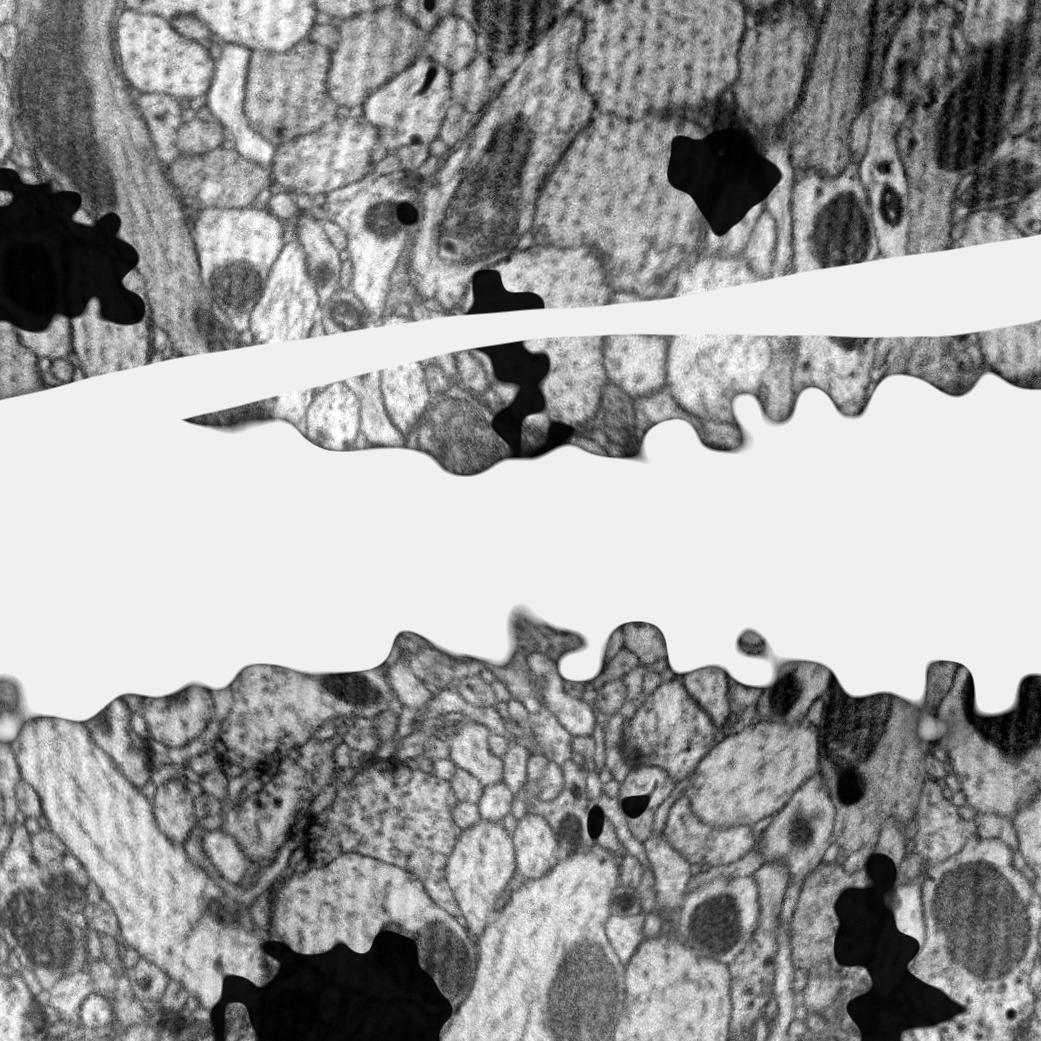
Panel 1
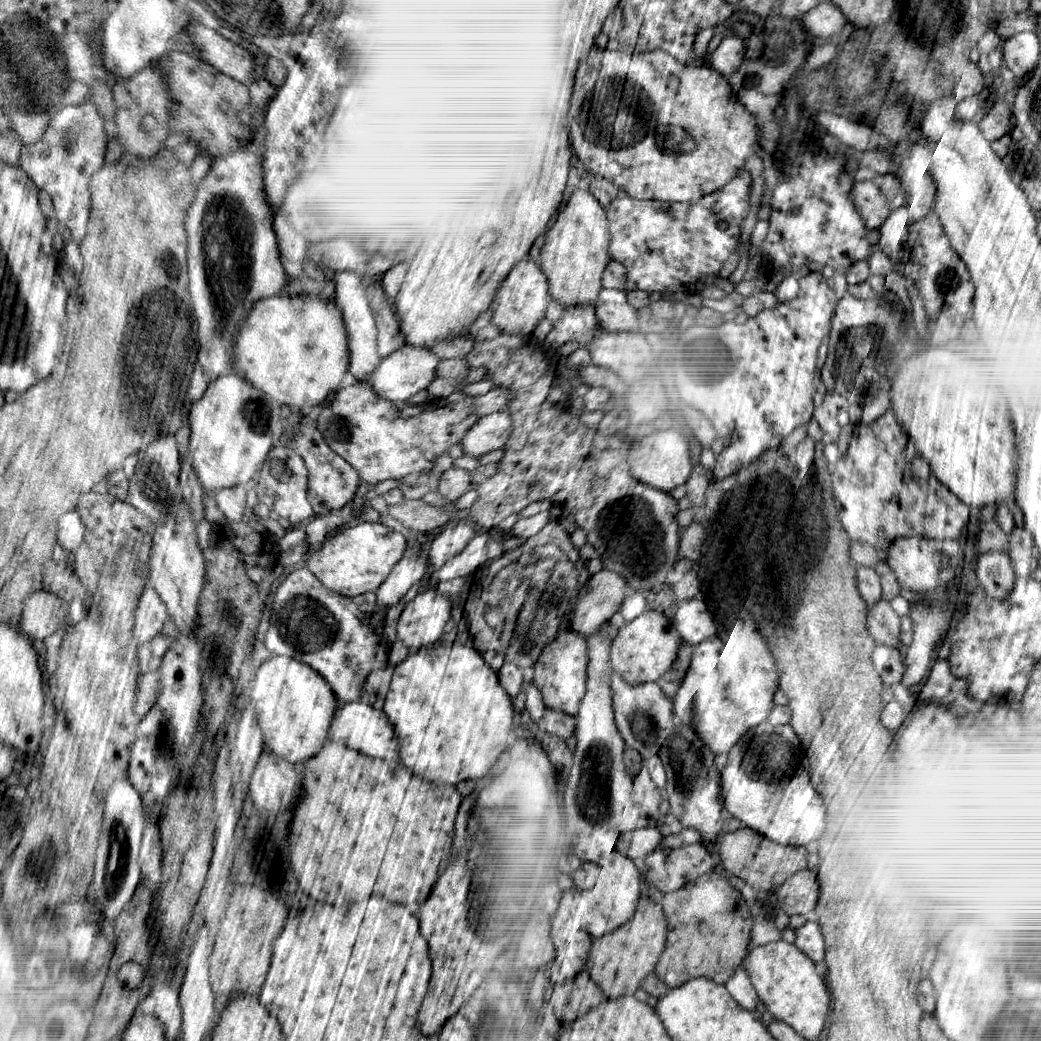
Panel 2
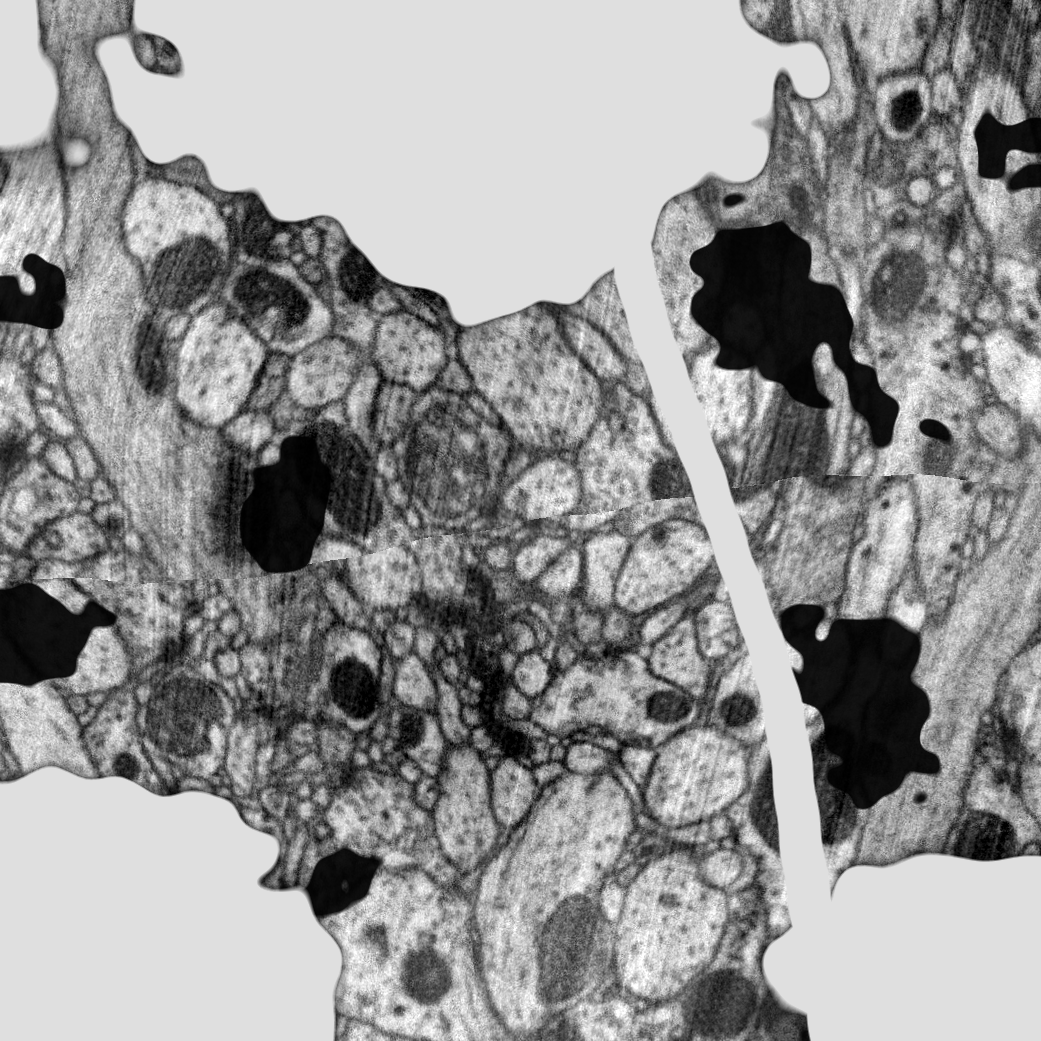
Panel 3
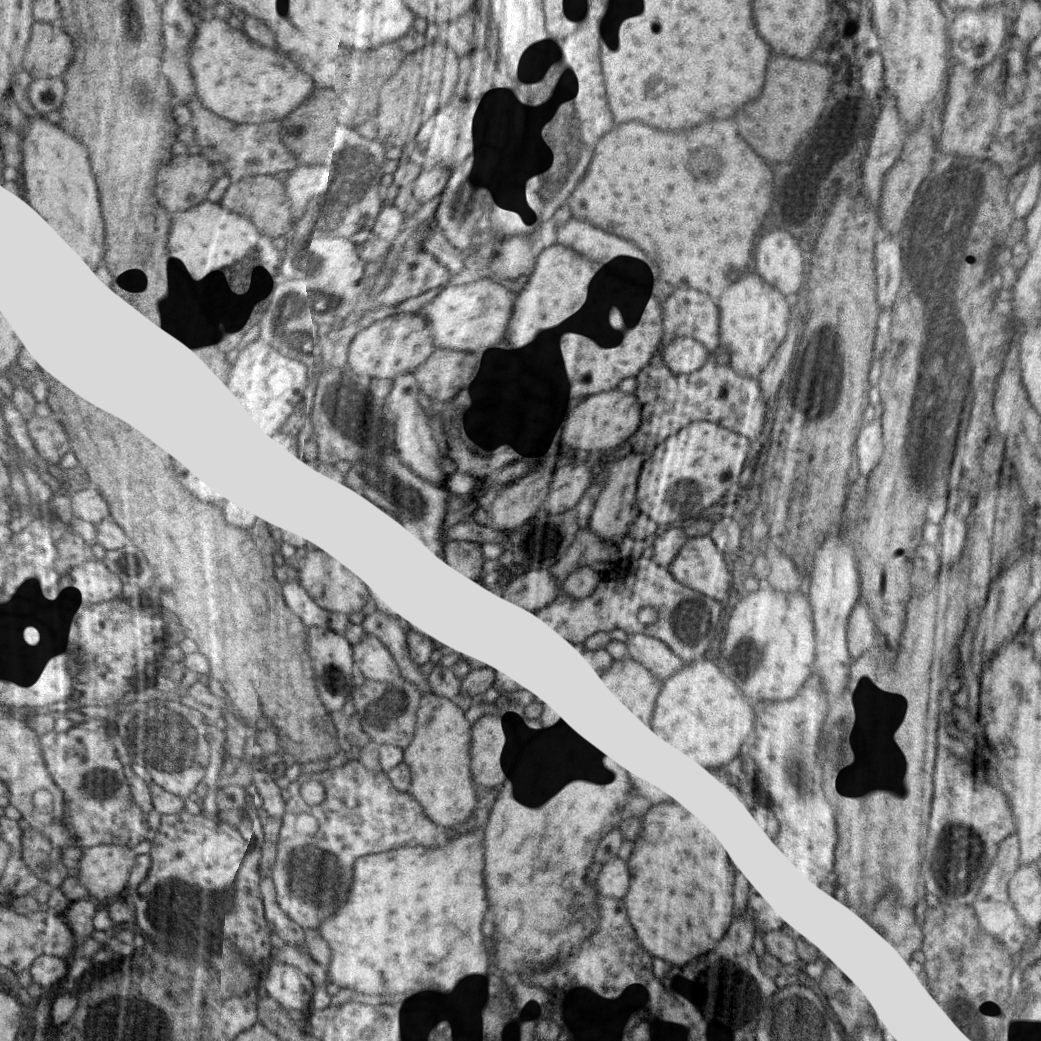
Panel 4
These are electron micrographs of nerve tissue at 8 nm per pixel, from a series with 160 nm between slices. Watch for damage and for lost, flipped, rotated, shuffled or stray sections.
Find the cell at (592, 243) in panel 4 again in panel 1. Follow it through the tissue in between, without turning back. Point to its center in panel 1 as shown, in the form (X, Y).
(635, 363)

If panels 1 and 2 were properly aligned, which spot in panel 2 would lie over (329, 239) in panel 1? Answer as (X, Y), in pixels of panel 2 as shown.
(660, 767)

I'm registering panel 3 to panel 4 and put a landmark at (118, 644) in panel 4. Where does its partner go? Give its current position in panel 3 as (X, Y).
(149, 615)

